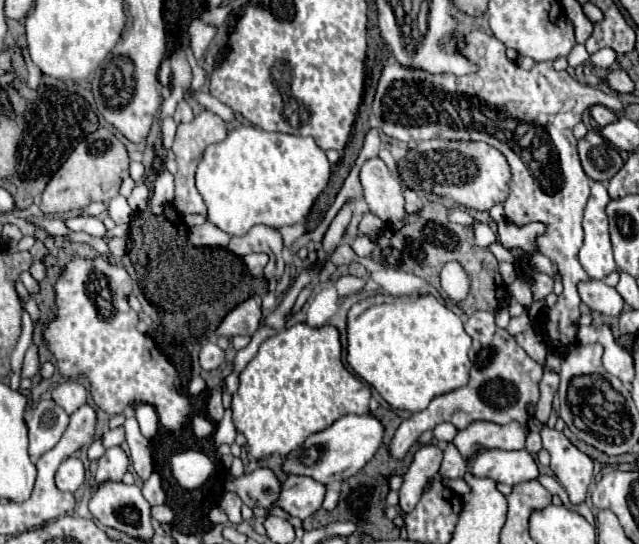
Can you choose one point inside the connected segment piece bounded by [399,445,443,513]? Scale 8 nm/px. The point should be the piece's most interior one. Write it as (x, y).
(427, 461)

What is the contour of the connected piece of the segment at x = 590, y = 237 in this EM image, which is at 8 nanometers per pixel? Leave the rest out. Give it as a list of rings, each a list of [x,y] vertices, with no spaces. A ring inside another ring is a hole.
[[[601,181],[591,183],[591,197],[583,215],[583,231],[585,241],[579,251],[579,263],[587,271],[591,279],[605,279],[611,271],[615,271],[613,249],[607,231],[605,205],[611,201],[607,189]]]

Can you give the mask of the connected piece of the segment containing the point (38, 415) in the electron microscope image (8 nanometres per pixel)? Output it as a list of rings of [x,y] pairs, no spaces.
[[[45,399],[33,411],[33,419],[27,421],[29,429],[29,455],[37,461],[43,453],[53,449],[69,425],[69,415],[53,401]]]

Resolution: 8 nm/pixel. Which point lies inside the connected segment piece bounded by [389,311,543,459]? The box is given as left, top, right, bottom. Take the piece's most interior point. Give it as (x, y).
(504, 381)

